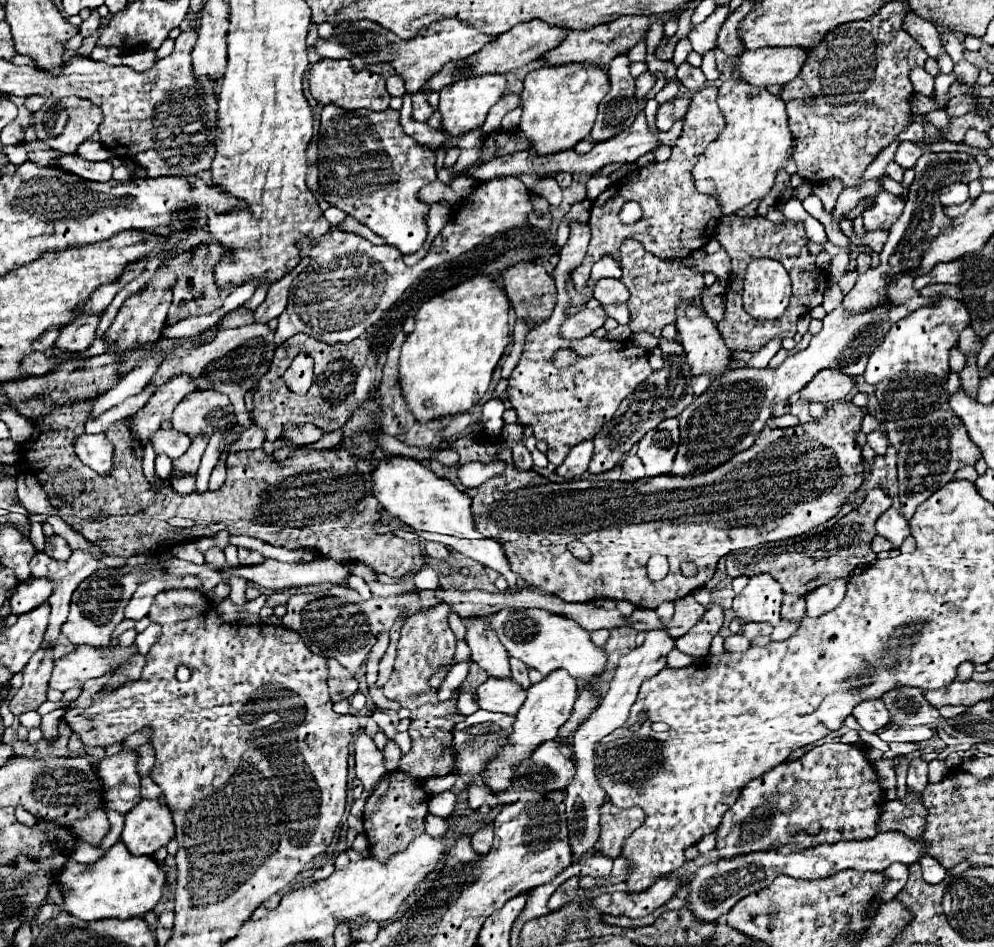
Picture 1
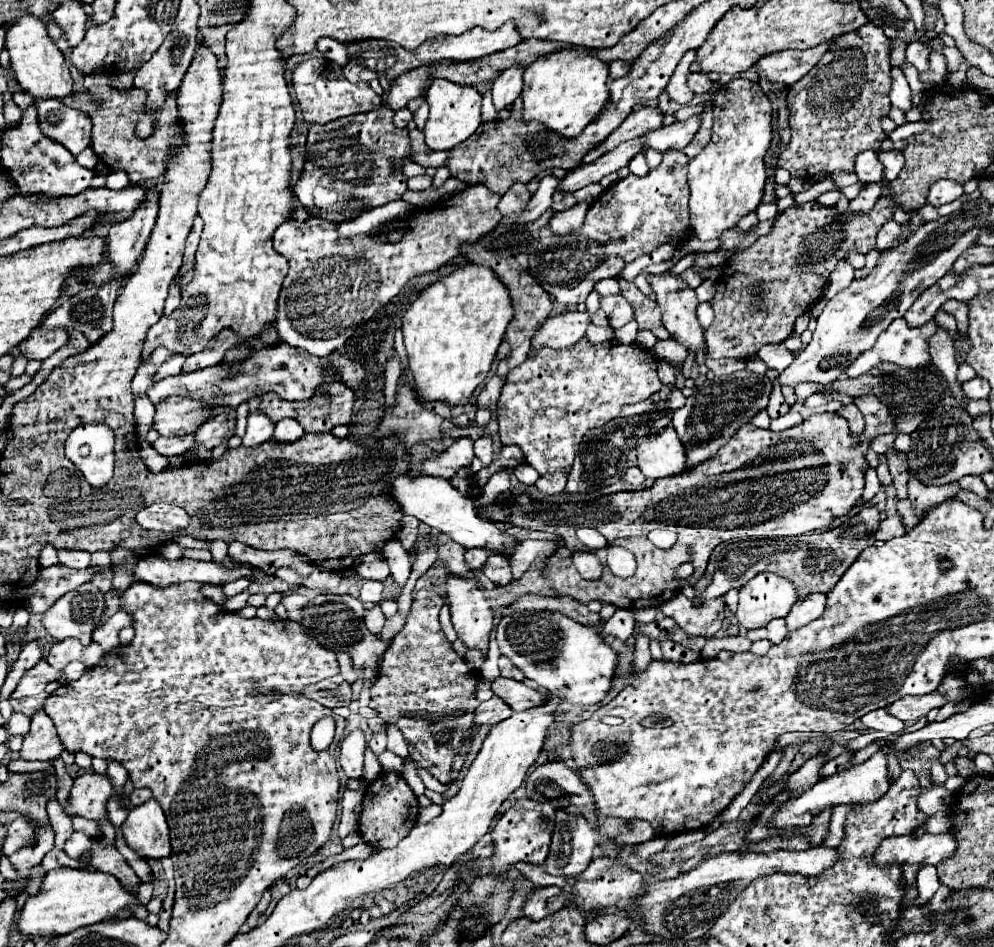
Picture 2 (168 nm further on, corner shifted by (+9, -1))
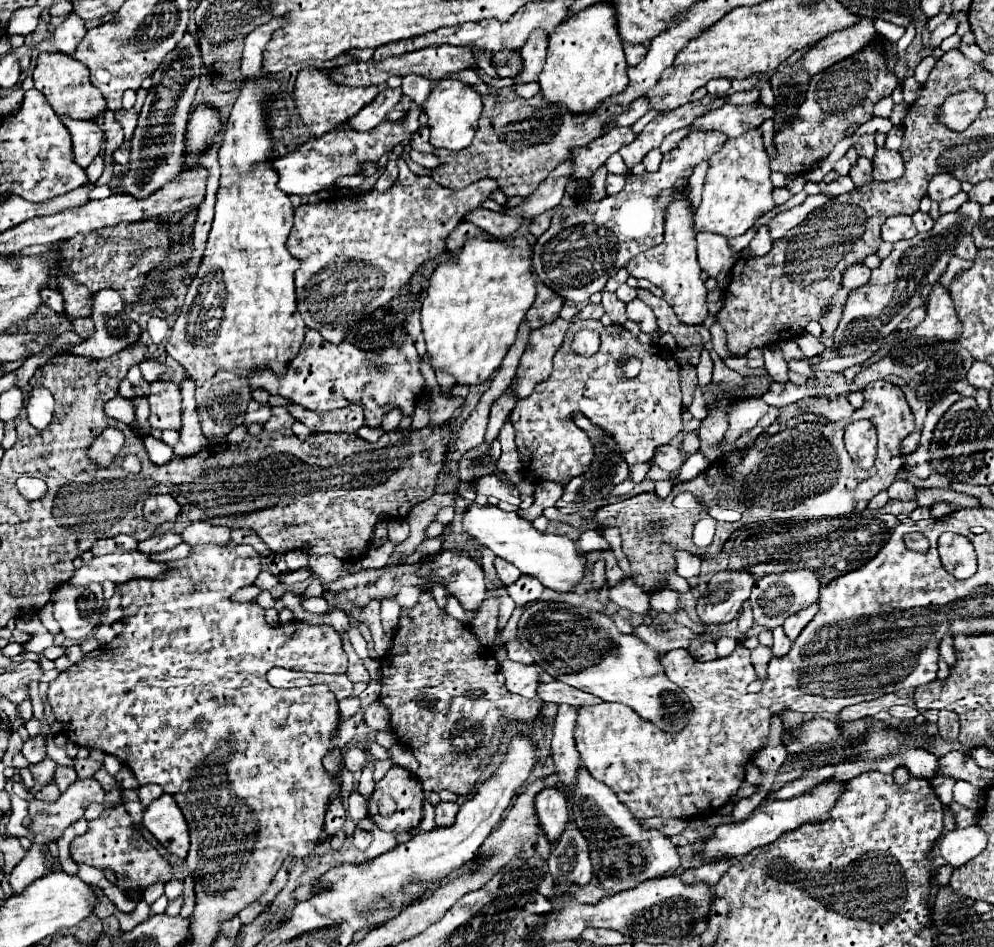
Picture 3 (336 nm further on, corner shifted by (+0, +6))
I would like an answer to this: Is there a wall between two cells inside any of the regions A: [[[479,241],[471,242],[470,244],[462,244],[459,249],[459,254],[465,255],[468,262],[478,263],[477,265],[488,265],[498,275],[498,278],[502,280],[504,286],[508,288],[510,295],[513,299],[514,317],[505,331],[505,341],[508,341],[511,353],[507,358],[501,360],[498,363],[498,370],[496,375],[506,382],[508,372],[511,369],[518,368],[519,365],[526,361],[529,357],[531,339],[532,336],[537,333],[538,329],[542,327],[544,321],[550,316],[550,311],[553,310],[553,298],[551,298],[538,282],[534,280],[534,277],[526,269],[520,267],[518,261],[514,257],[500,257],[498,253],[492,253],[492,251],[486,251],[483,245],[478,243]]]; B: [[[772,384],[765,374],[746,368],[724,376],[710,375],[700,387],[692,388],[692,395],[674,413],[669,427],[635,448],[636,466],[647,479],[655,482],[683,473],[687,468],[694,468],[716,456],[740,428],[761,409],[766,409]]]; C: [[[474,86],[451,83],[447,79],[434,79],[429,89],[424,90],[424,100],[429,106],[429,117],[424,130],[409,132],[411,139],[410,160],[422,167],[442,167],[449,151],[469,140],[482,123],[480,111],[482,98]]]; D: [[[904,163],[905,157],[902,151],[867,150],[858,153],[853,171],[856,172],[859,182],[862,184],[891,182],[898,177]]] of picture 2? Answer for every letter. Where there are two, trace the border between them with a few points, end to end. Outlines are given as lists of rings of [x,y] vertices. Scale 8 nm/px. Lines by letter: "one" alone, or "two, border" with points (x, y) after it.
A: one
B: two, border (671, 423), (682, 443), (687, 467)
C: two, border (422, 131), (424, 143), (427, 146), (433, 150), (446, 150), (448, 152)
D: two, border (877, 152), (877, 159), (882, 166), (882, 180)

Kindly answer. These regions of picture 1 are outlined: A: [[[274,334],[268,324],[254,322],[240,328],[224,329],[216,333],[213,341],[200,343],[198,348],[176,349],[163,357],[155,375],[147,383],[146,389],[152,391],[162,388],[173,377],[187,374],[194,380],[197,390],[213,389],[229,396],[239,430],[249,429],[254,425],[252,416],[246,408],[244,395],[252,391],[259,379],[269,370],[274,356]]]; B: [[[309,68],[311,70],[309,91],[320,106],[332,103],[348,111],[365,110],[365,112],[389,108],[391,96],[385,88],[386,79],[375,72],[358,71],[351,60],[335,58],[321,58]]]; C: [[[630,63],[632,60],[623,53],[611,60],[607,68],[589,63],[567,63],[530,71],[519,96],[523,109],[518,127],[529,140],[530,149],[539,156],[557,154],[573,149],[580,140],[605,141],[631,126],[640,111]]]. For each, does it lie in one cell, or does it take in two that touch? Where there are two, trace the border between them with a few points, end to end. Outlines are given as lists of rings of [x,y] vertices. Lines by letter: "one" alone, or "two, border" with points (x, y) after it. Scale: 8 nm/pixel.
A: one
B: one
C: two, border (607, 68), (605, 72), (608, 78), (609, 89), (598, 103), (589, 138)

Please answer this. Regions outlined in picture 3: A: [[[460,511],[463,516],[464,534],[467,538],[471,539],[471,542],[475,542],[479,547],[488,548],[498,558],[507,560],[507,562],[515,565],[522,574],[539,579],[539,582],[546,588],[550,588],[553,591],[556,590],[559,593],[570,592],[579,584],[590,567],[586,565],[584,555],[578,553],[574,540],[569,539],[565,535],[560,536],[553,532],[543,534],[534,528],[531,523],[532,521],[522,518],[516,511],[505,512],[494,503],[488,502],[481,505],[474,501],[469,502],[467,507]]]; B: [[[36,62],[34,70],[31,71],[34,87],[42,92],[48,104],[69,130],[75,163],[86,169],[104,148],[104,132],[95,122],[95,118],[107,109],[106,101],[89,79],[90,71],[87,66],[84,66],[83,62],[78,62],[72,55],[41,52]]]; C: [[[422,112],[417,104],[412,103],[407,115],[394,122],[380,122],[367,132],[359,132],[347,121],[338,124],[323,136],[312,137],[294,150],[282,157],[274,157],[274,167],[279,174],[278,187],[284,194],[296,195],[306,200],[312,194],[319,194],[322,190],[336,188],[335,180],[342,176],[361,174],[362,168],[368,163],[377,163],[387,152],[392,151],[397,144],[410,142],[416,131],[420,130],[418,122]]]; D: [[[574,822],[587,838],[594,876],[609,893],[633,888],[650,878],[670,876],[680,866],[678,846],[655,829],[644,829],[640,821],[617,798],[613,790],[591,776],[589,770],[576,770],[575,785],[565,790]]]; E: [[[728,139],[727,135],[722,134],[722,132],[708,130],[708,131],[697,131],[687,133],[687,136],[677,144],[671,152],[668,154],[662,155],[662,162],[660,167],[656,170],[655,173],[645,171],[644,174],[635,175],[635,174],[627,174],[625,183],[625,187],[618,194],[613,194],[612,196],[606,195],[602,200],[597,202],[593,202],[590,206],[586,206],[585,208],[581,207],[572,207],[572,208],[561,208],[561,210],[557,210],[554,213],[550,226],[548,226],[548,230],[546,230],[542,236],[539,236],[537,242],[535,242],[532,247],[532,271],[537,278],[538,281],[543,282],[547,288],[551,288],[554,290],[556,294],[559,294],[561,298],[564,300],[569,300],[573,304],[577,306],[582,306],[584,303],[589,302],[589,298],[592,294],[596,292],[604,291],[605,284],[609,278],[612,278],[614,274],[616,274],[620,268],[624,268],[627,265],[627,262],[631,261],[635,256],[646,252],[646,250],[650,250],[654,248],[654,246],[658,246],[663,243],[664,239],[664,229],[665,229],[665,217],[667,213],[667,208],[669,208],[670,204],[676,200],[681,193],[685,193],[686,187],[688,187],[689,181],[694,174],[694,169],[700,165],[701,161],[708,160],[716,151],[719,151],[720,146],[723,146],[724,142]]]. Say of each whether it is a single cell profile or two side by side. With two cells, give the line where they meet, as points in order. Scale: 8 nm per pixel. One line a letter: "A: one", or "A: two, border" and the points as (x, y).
A: one
B: two, border (59, 116), (65, 114), (75, 119), (94, 119)
C: one
D: one
E: one

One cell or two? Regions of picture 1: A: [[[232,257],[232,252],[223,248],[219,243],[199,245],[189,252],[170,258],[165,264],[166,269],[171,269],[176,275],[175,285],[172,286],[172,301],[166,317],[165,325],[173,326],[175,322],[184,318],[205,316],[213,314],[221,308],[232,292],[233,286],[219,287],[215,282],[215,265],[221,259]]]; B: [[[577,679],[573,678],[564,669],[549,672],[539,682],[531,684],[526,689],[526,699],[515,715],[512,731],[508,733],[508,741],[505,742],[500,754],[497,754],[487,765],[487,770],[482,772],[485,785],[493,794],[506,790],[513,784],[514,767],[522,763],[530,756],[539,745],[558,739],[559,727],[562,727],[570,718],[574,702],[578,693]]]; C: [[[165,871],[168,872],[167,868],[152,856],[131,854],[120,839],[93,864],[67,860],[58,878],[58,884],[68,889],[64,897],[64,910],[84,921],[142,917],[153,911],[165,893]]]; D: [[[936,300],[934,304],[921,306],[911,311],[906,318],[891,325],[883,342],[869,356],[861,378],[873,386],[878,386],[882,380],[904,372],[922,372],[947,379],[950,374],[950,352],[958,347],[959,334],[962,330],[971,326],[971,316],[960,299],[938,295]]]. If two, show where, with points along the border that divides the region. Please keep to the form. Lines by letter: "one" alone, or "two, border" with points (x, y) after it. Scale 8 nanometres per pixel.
A: one
B: one
C: one
D: one

